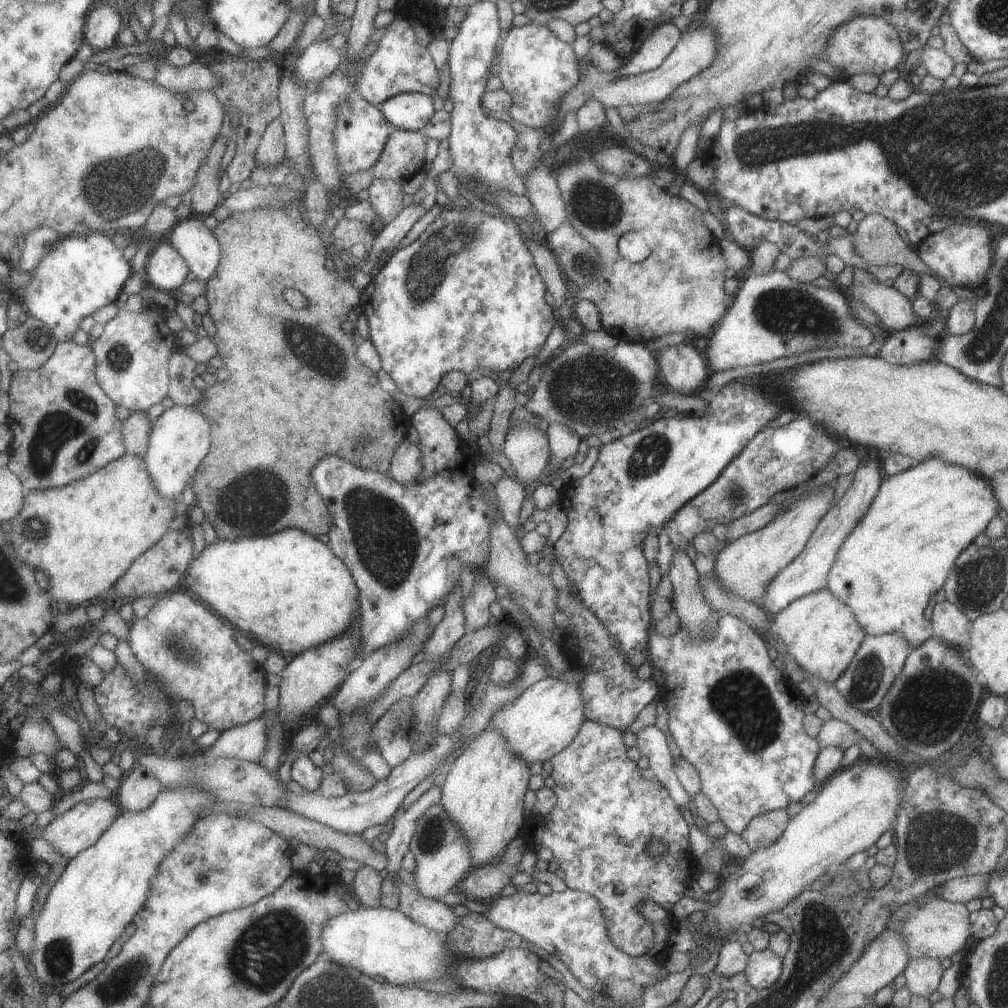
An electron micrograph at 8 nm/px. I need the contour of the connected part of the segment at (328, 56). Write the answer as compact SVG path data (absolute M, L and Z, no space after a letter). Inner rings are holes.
M331 37L309 45L295 64L295 78L305 84L309 81L321 82L341 64L341 52L331 44Z

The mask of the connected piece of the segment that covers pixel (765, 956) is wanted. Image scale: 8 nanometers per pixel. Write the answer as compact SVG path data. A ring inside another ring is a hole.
M771 950L753 951L747 956L743 980L757 990L767 988L781 974L781 966L782 958L775 956Z

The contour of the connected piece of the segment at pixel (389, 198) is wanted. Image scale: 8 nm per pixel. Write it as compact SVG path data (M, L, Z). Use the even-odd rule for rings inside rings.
M376 178L368 187L369 200L377 208L381 223L391 224L403 212L405 200L404 181L391 178Z

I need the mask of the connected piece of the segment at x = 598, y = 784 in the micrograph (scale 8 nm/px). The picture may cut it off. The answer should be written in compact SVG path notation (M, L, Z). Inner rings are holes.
M585 720L574 741L549 760L552 769L548 783L557 802L544 817L530 819L522 836L525 849L529 851L537 850L537 846L549 848L559 870L563 871L563 882L567 889L585 892L599 902L607 938L611 940L611 944L623 950L627 956L637 958L649 953L654 946L651 926L641 916L639 902L651 900L670 911L673 904L684 897L683 892L691 882L687 876L690 875L695 859L688 844L689 826L679 808L657 780L647 779L639 774L636 763L627 758L626 749L619 730ZM651 838L665 842L665 847L668 848L666 859L651 858L645 852L645 846Z

